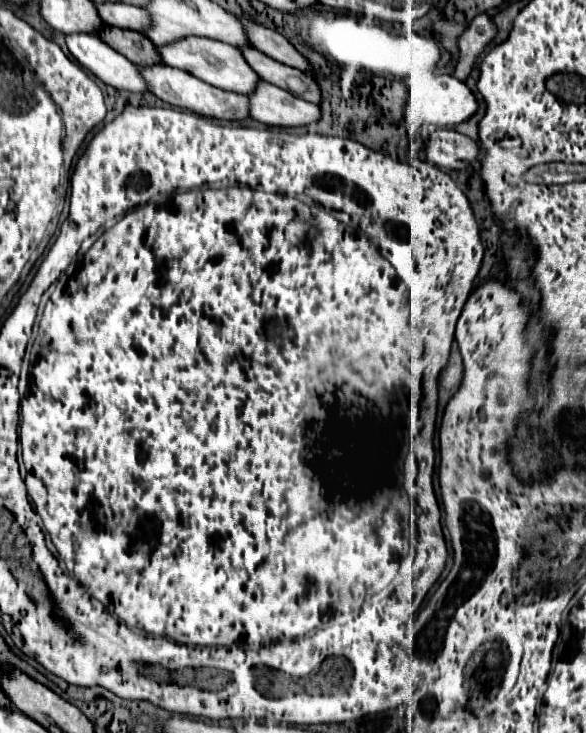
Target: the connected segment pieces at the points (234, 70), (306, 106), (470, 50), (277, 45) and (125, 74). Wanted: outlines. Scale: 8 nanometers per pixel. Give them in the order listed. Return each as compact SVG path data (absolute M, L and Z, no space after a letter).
M187 37L187 39L181 39L177 43L157 47L157 49L159 49L159 55L161 55L165 65L183 69L183 71L195 75L197 79L201 79L213 87L225 89L225 91L249 95L257 89L257 83L261 81L261 77L245 61L243 53L237 47L225 45L221 41L213 41L213 39L205 39L205 37Z
M267 81L259 83L259 89L249 95L251 117L269 127L305 127L321 119L319 105L291 95Z
M479 15L471 21L467 31L459 37L461 55L459 55L459 63L455 67L457 79L465 81L471 75L479 55L495 39L495 35L497 35L497 25L487 15Z
M241 17L241 23L245 25L255 49L259 49L261 53L269 55L271 59L275 59L283 65L295 67L295 69L305 71L305 73L313 73L313 65L309 63L309 59L305 59L281 33L267 29L267 27L261 27L257 23L251 23L243 17Z
M67 35L67 47L73 57L105 85L111 85L117 91L147 91L147 81L141 77L141 69L99 37Z

